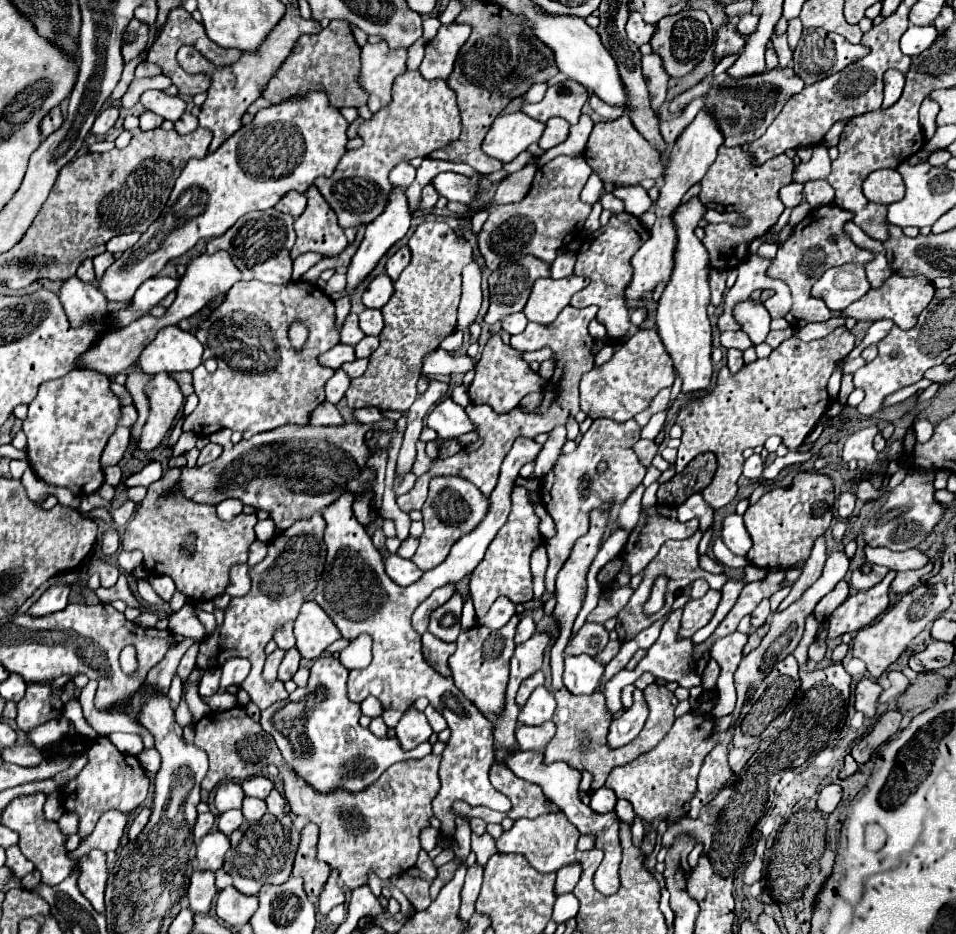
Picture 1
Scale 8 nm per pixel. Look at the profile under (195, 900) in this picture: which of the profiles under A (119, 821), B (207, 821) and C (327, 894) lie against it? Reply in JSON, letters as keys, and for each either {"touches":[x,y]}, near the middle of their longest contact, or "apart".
{"A":"apart","B":"apart","C":"apart"}

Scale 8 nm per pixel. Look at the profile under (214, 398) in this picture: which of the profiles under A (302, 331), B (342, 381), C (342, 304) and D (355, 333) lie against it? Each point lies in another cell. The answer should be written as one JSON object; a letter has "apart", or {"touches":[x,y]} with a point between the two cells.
{"A":{"touches":[307,337]},"B":{"touches":[328,380]},"C":{"touches":[334,318]},"D":{"touches":[343,342]}}

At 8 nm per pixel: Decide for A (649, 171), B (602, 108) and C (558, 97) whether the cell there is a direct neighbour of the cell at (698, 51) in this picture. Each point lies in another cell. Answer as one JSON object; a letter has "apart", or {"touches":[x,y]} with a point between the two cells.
{"A":"apart","B":"apart","C":"apart"}

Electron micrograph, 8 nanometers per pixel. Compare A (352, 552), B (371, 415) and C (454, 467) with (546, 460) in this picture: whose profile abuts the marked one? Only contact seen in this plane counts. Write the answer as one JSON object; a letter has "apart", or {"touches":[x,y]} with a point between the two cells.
{"A":{"touches":[539,453]},"B":"apart","C":{"touches":[555,427]}}

